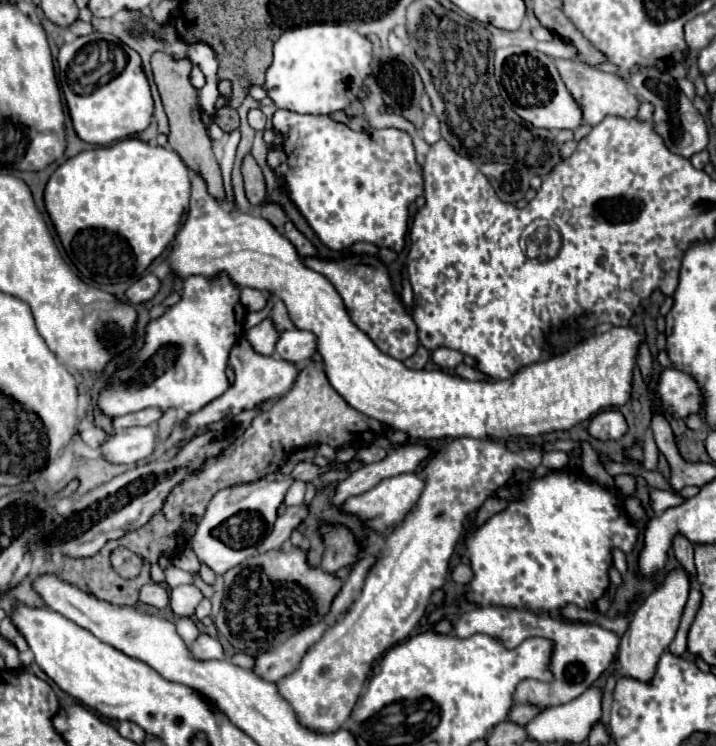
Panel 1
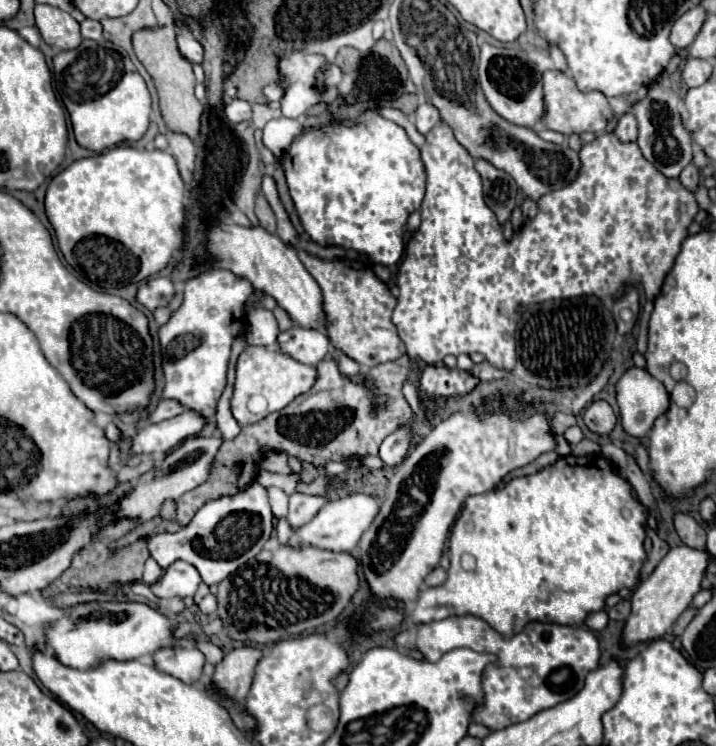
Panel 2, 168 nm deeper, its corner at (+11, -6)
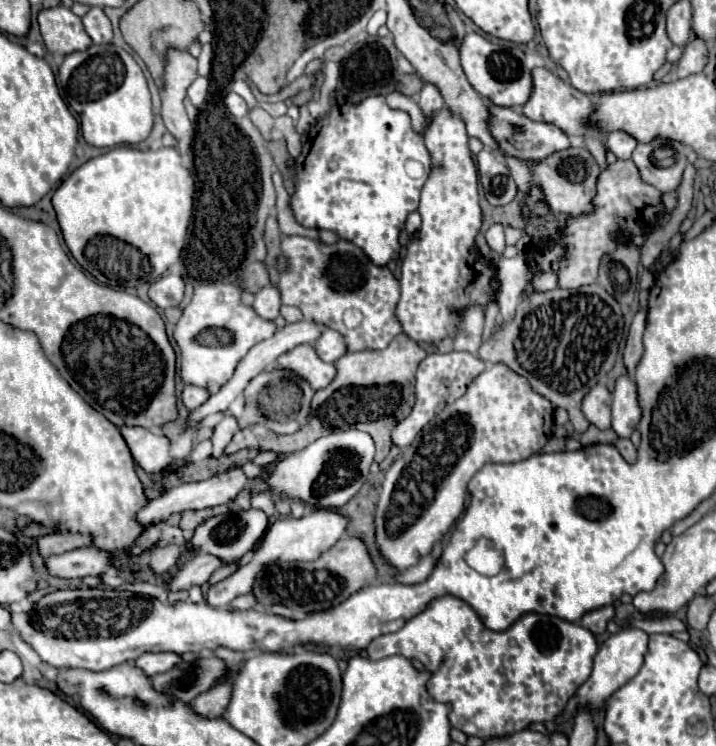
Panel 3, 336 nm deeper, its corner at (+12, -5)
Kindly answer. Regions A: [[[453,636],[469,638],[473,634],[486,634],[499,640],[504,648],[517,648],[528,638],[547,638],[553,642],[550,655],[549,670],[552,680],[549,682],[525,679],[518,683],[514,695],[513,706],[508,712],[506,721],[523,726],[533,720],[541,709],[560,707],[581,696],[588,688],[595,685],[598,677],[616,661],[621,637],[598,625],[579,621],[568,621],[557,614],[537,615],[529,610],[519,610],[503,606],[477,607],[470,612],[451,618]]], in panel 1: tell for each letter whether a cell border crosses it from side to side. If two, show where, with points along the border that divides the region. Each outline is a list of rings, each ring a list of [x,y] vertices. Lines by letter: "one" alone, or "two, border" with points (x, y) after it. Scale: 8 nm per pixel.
A: two, border (513, 704), (536, 705), (540, 709)

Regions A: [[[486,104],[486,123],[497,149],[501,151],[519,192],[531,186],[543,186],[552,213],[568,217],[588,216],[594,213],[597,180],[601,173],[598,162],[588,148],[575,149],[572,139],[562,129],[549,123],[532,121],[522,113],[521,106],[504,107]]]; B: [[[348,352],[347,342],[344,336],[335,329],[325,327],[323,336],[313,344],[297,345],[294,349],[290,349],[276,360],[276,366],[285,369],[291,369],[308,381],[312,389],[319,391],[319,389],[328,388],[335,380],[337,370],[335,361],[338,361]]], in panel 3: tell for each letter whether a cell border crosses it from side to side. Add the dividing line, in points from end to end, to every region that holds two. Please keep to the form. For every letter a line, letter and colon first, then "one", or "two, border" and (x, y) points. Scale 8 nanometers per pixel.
A: two, border (572, 144), (554, 151), (533, 167), (529, 167), (522, 160), (506, 155), (504, 157)
B: two, border (313, 344), (315, 351), (320, 357), (334, 364)

